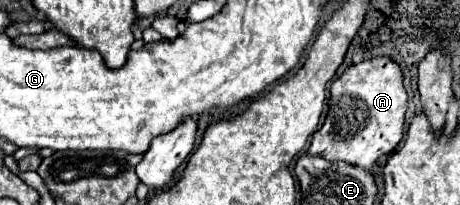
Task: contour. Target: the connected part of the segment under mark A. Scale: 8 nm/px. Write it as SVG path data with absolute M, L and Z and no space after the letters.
M388 56L370 58L364 62L352 64L350 68L344 70L344 74L336 82L332 82L328 106L330 108L326 114L326 122L312 136L308 154L318 154L318 156L324 156L326 160L346 160L350 164L370 170L372 164L380 156L390 154L404 136L404 114L406 114L406 106L408 106L408 96L404 90L404 76L402 76L400 66Z

